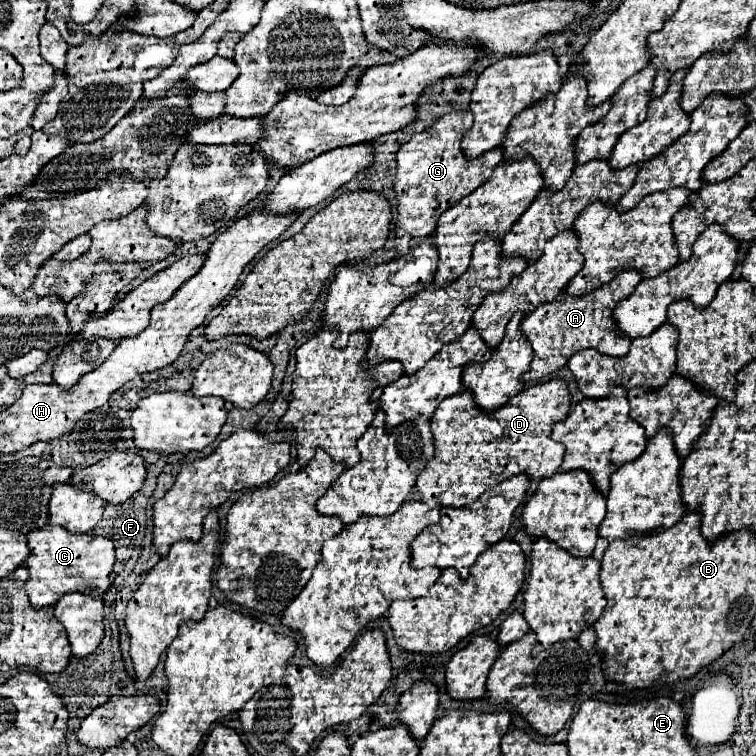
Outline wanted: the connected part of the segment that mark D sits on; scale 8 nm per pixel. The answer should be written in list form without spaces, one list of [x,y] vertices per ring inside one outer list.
[[[563,378],[533,384],[493,412],[479,408],[469,390],[445,398],[431,418],[435,456],[421,470],[415,484],[423,502],[459,508],[473,504],[487,488],[515,474],[525,472],[529,478],[553,476],[561,466],[565,446],[551,440],[549,434],[551,426],[569,414],[569,408],[571,394]]]

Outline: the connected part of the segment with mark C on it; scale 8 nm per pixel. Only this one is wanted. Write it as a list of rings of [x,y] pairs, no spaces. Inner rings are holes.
[[[43,526],[31,530],[27,536],[31,556],[27,558],[29,582],[27,594],[33,608],[53,606],[65,592],[81,592],[103,596],[111,586],[111,572],[115,564],[115,548],[109,538],[93,534],[71,534],[61,526]]]

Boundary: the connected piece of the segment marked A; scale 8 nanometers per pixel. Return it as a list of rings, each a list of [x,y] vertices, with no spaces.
[[[625,270],[625,272],[619,272],[609,284],[585,296],[569,296],[563,290],[561,296],[557,296],[557,300],[549,304],[539,304],[537,310],[527,314],[521,322],[521,330],[533,346],[533,362],[521,378],[525,382],[541,380],[553,374],[555,370],[559,370],[561,366],[565,366],[567,360],[583,348],[595,348],[607,356],[625,356],[629,352],[631,338],[625,336],[625,332],[621,332],[619,326],[615,324],[613,308],[619,300],[627,298],[641,280],[643,280],[641,272]]]

